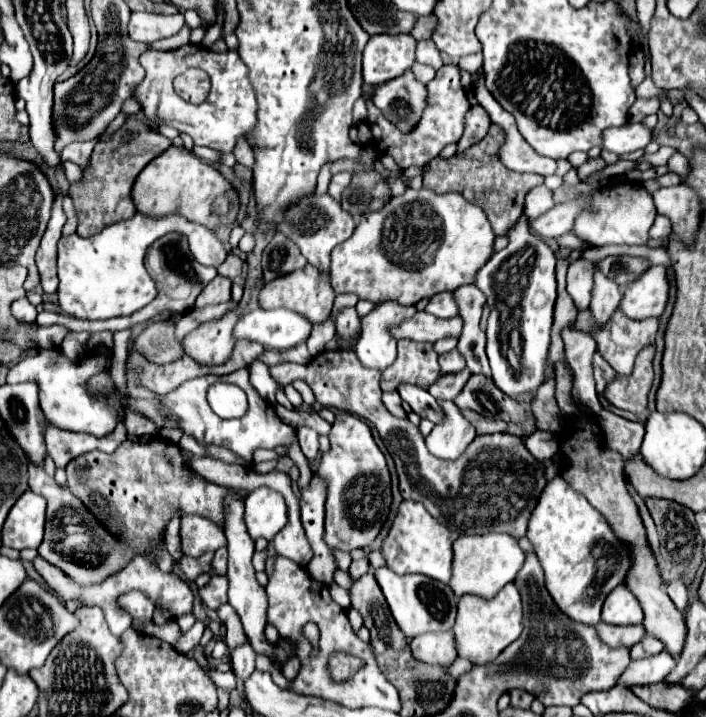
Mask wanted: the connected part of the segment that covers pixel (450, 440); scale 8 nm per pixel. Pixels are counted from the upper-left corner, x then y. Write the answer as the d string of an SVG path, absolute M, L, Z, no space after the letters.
M442 402L442 408L446 412L446 420L442 424L436 424L434 430L426 436L426 446L436 458L456 460L476 438L476 430L460 414L454 402Z

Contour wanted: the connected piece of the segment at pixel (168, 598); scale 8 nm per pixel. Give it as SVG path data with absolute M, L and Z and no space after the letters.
M36 556L34 558L34 568L36 572L46 580L46 584L62 598L62 600L80 600L84 602L84 606L100 606L104 610L104 616L106 616L106 622L114 628L114 632L122 630L122 616L120 612L116 612L116 598L120 594L126 594L126 592L132 592L132 590L140 590L142 594L146 594L146 598L150 598L156 606L162 606L166 608L172 618L178 618L182 614L188 614L192 612L192 604L194 604L194 594L190 590L190 586L174 572L162 572L158 566L152 566L146 558L134 558L122 572L106 578L106 582L100 582L100 584L94 584L94 586L78 586L76 582L70 582L70 578L66 578L66 574L62 574L62 570L58 570L58 566L46 562L44 558Z

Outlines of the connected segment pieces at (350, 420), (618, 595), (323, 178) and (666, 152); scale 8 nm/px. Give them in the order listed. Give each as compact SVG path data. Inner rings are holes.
M338 412L336 420L332 424L332 430L328 434L330 438L330 450L322 454L322 460L318 464L318 474L326 478L328 482L328 498L326 498L326 526L324 526L324 542L332 550L350 552L354 548L366 548L372 544L372 540L378 536L388 510L392 502L390 494L390 472L384 460L384 454L376 446L372 432L366 422L362 422L358 416L352 416L348 412Z
M616 586L602 606L602 622L616 626L640 624L644 620L642 608L634 594L626 586Z
M326 162L326 166L322 168L322 172L318 174L318 182L316 182L316 192L318 194L324 194L326 190L328 190L328 184L330 184L330 166L332 166L332 162Z
M669 146L661 147L657 153L644 155L641 161L648 162L653 166L666 165L669 158L676 152L675 149Z

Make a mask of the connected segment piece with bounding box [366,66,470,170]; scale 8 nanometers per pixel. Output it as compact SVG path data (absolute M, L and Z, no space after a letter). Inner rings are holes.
M442 66L436 72L434 80L430 80L426 84L426 90L428 90L426 110L422 112L418 126L410 134L402 134L392 122L388 122L388 118L372 104L372 100L366 102L366 106L368 106L366 124L372 128L372 136L374 136L376 144L388 144L386 154L390 154L396 160L396 164L404 170L408 166L428 164L432 158L436 158L440 154L440 150L444 146L458 142L458 138L462 136L462 130L464 130L464 114L470 110L470 102L466 98L466 92L460 86L458 66Z

